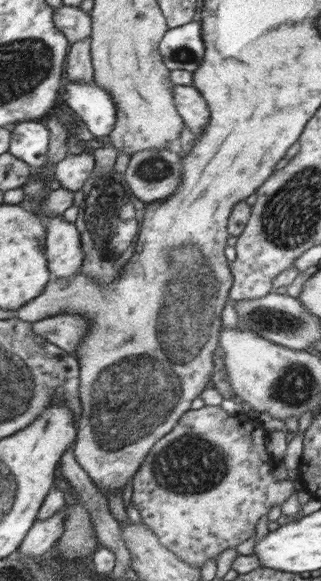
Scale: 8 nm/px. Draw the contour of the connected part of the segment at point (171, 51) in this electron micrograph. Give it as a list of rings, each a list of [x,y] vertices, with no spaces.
[[[201,20],[169,28],[158,44],[158,53],[173,70],[193,72],[201,65],[205,45],[202,43]]]

